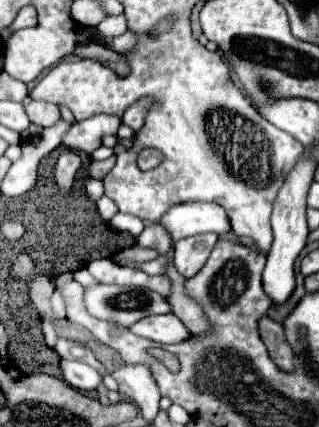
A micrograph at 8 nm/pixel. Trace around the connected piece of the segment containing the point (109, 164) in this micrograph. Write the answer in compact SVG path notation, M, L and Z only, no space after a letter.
M113 155L104 162L92 161L88 167L89 176L95 179L103 179L116 163L116 156Z

